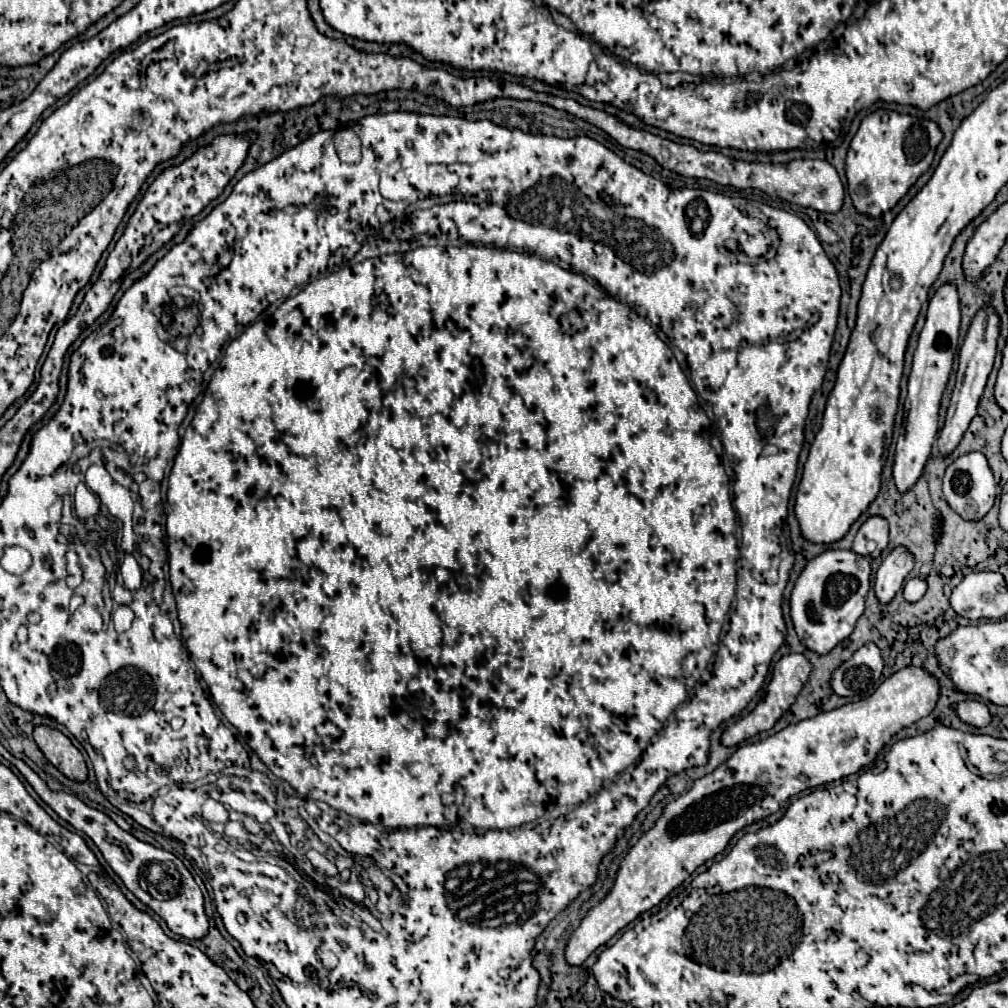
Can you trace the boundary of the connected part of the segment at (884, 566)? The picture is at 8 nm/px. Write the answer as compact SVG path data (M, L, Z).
M897 546L891 554L881 562L875 576L875 594L881 602L891 602L895 592L903 586L905 578L913 570L915 558L905 546Z

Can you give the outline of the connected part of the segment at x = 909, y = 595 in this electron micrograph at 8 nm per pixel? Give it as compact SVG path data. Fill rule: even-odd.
M909 578L903 586L903 596L907 602L917 602L927 592L927 582L923 578Z

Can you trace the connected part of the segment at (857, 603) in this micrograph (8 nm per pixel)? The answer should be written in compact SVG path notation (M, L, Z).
M825 550L807 562L791 592L791 618L799 640L817 654L831 652L855 628L871 588L871 560L853 550Z

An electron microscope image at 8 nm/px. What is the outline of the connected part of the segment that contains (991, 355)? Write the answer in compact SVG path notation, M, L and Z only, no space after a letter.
M989 306L985 310L979 310L977 316L971 322L971 328L967 332L967 338L959 350L959 370L957 370L957 384L953 388L953 396L951 396L951 404L947 410L947 420L943 430L939 432L939 440L937 440L937 448L941 454L949 454L955 444L959 444L963 432L969 428L971 418L977 412L977 404L979 398L985 390L987 384L987 376L993 368L995 362L995 354L997 354L997 338L999 338L999 318L995 316L995 310Z

